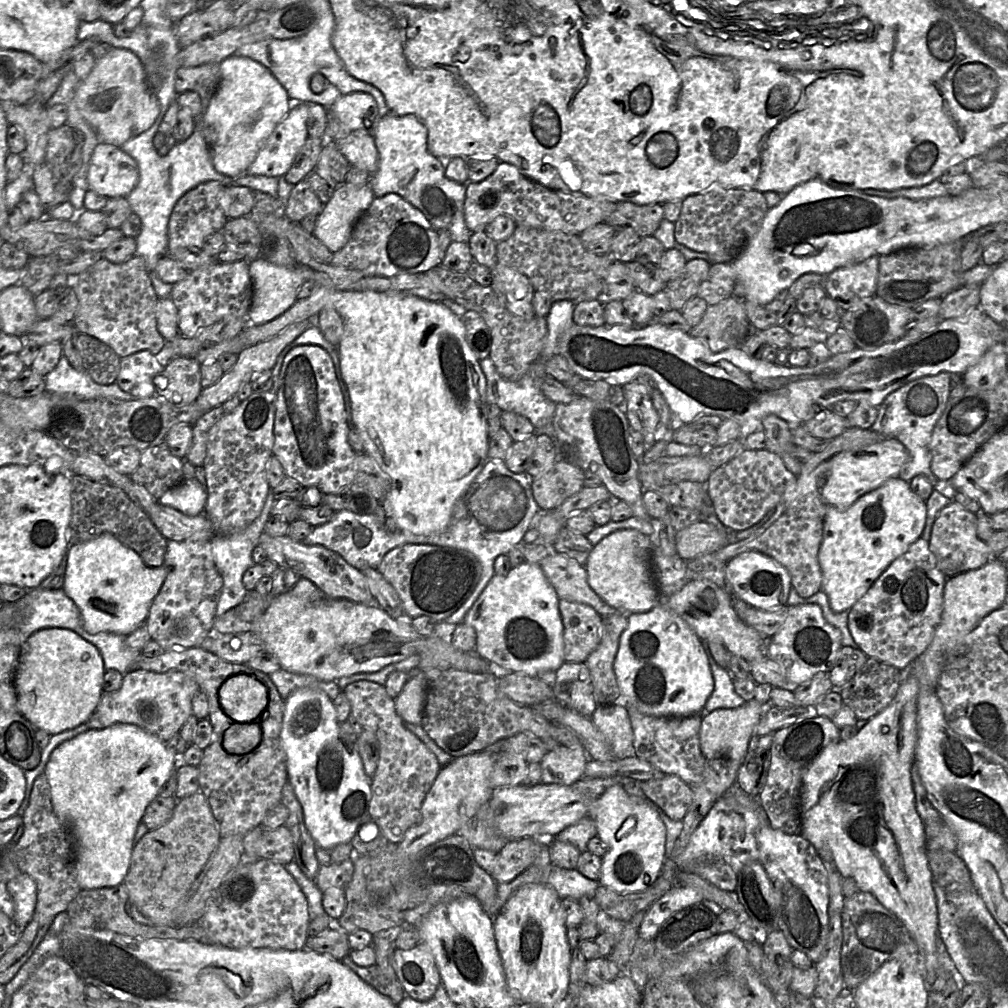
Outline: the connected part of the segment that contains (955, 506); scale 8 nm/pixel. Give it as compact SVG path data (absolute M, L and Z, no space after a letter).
M954 500L938 513L931 530L929 544L936 557L938 568L947 578L978 569L993 557L987 544L977 535L977 516Z

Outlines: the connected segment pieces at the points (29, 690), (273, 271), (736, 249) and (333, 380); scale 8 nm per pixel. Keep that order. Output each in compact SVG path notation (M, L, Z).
M58 627L40 629L20 646L14 674L17 711L36 729L43 729L51 735L75 728L84 724L95 713L103 694L105 672L98 649L76 632Z
M257 258L249 262L249 274L252 280L253 295L248 313L248 323L254 325L270 322L289 310L298 300L297 293L306 281L319 282L324 286L333 286L324 273L302 266L281 266L263 258Z
M711 188L686 197L674 223L675 242L708 254L714 263L733 262L758 232L769 208L763 194L742 188Z
M300 345L286 354L279 376L273 434L273 456L280 461L286 476L297 480L303 487L316 488L323 494L333 494L354 483L356 452L348 442L343 395L332 360L320 346Z

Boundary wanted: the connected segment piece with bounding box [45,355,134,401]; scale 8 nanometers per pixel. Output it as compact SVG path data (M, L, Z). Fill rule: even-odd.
M64 355L60 357L55 368L45 376L45 390L83 400L116 398L132 401L134 399L116 382L109 385L96 383L88 373L73 368Z

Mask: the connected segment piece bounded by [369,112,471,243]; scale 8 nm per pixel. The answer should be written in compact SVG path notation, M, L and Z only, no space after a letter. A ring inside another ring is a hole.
M389 112L377 120L371 134L378 150L378 168L369 180L375 197L398 194L419 209L436 230L448 230L452 241L468 243L471 231L465 223L464 202L470 181L458 183L446 177L446 161L430 153L422 121L412 114L398 116Z

